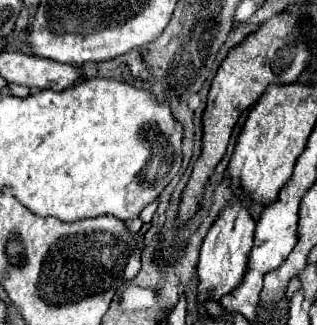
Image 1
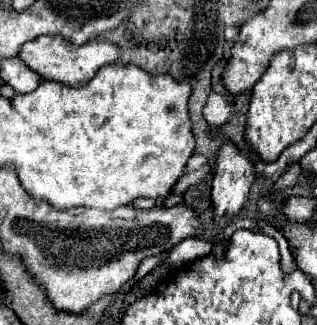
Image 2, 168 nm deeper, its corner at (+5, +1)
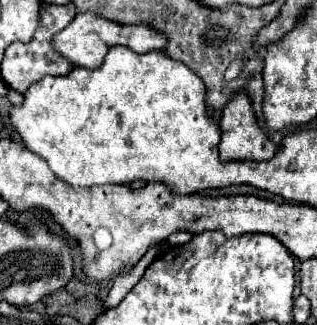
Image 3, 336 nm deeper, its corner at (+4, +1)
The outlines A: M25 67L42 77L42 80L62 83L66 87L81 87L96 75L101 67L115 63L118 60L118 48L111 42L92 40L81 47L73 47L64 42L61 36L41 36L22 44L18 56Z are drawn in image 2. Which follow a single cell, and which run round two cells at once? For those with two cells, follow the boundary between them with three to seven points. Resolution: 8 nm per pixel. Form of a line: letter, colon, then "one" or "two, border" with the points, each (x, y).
A: one

